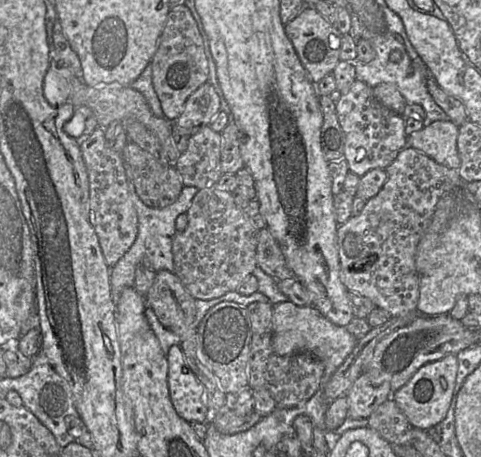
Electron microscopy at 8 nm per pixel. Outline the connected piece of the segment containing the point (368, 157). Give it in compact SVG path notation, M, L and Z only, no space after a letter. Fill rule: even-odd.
M355 80L350 90L336 102L336 113L344 133L344 159L349 171L362 177L369 170L386 169L407 146L405 118L383 106L373 95L373 88Z

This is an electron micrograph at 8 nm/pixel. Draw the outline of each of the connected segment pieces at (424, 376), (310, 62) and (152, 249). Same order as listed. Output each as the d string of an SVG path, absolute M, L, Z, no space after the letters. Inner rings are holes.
M448 354L421 366L407 383L393 392L391 399L395 401L412 427L427 431L444 420L451 403L457 370L456 355Z
M305 6L295 19L285 25L285 32L314 84L317 84L323 77L333 72L340 61L342 35L313 6Z
M125 164L125 170L129 194L138 215L138 234L129 250L111 268L112 299L115 305L117 305L123 289L134 286L136 269L140 264L155 272L160 270L174 271L172 240L176 232L175 221L180 214L189 210L192 200L199 190L194 186L183 186L179 197L173 204L164 208L149 207L143 203L136 192L131 167Z

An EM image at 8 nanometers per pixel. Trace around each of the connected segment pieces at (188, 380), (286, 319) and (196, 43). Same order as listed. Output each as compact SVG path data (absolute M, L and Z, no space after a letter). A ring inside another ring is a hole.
M179 345L170 347L167 361L169 396L176 413L188 423L205 423L208 411L206 392L189 368Z
M289 300L273 306L272 327L272 347L277 355L309 353L332 372L341 366L358 342L346 327L335 325L313 306L300 307Z
M184 4L171 8L152 61L152 81L159 98L164 117L175 122L184 110L189 96L209 78L208 59L204 50L202 35L197 23Z

